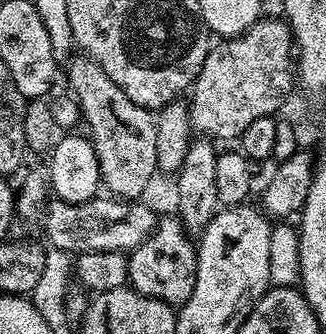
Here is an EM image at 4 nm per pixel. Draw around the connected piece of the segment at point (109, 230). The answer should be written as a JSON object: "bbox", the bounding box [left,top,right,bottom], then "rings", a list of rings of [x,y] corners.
{"bbox":[42,196,158,255],"rings":[[[97,196],[84,203],[51,199],[42,216],[47,243],[56,249],[80,255],[86,252],[130,252],[149,236],[158,216],[138,200]]]}

